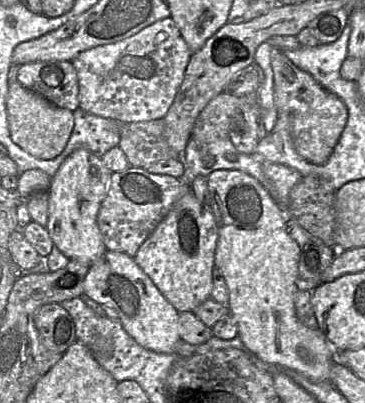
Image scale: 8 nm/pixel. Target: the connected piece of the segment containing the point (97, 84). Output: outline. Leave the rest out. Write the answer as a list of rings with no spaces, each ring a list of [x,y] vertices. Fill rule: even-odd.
[[[171,17],[120,42],[82,52],[72,60],[79,83],[79,108],[121,123],[163,119],[174,102],[192,54]]]

